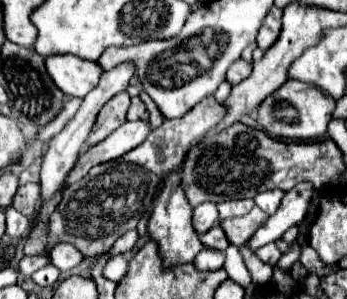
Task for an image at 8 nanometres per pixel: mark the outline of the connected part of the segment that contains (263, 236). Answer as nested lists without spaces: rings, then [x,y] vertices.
[[[298,183],[294,189],[290,189],[284,195],[278,211],[266,221],[266,225],[262,225],[262,229],[258,229],[254,233],[254,237],[246,243],[246,247],[250,247],[254,251],[270,241],[276,241],[278,237],[282,237],[286,233],[286,229],[290,229],[292,225],[304,221],[310,199],[312,199],[312,191],[314,191],[314,187],[310,183]]]

